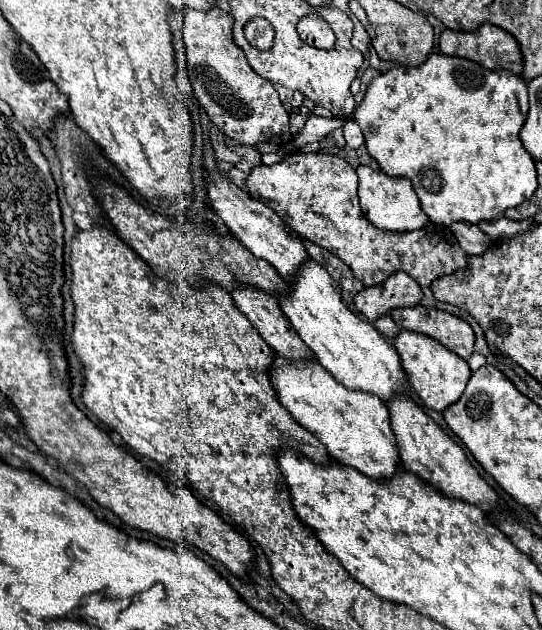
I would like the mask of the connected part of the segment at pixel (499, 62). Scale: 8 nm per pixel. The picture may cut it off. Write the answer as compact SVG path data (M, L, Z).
M491 23L481 25L475 31L451 31L445 29L439 37L439 49L445 55L455 55L455 57L465 57L471 61L477 61L479 65L487 67L487 69L507 69L515 75L519 75L523 71L523 55L519 51L519 43L505 33L505 29L499 29Z

